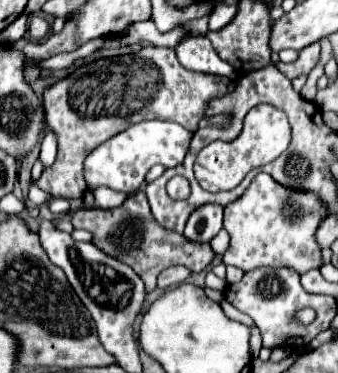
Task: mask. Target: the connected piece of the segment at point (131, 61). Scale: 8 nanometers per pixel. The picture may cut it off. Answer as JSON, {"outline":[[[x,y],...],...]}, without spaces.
{"outline":[[[144,47],[142,51],[134,55],[122,55],[114,59],[98,59],[84,67],[80,67],[76,73],[72,73],[68,79],[58,81],[50,89],[44,91],[44,105],[46,105],[46,123],[48,127],[58,135],[58,157],[52,167],[46,167],[40,175],[40,179],[34,181],[34,185],[52,197],[64,197],[64,199],[80,199],[84,195],[86,179],[82,179],[82,163],[90,151],[94,151],[98,145],[108,141],[110,137],[122,133],[130,125],[136,125],[146,119],[160,119],[160,121],[174,121],[186,127],[188,131],[196,131],[198,123],[204,115],[206,103],[212,97],[220,97],[224,93],[233,91],[234,81],[216,75],[202,75],[194,71],[186,71],[174,53],[174,49],[162,49],[162,47]]]}

